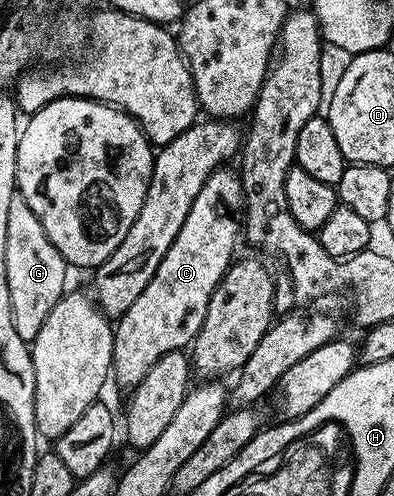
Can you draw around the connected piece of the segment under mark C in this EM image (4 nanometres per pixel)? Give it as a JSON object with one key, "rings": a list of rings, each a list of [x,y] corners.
{"rings":[[[227,166],[212,172],[205,186],[201,186],[201,194],[193,198],[185,226],[177,230],[177,238],[173,238],[173,246],[169,246],[161,266],[149,278],[149,286],[137,294],[137,302],[114,325],[111,371],[113,380],[124,390],[139,384],[153,362],[165,354],[186,349],[201,330],[209,298],[233,263],[231,251],[235,248],[235,235],[241,232],[244,211],[242,179]]]}

